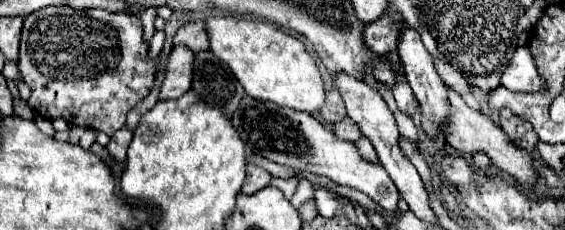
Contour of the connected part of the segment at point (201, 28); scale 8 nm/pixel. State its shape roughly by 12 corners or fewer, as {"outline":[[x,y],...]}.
{"outline":[[205,20],[189,22],[173,38],[193,52],[209,50]]}

